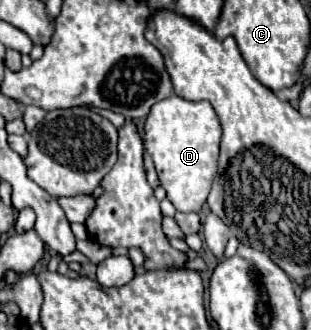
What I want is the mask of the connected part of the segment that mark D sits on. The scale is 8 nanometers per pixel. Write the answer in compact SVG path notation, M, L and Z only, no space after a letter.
M171 95L151 107L151 113L145 119L143 145L153 157L161 187L167 191L167 199L177 211L199 211L207 201L213 177L217 173L219 141L221 123L209 101L193 103Z

